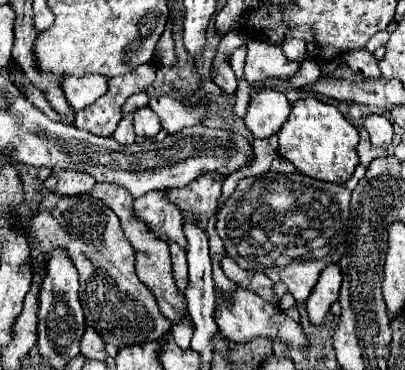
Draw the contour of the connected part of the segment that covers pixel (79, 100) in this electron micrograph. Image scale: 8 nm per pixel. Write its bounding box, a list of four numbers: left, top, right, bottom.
[62,74,106,110]

